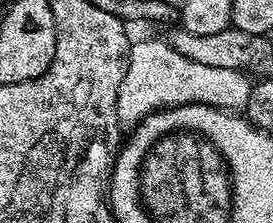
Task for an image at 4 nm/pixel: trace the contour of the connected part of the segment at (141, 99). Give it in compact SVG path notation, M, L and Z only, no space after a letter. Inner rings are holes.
M165 39L138 40L130 45L128 70L120 82L116 102L118 122L123 129L133 130L140 121L166 108L185 104L207 104L213 108L245 110L248 106L251 78L240 70L224 70L220 66L204 66L192 58L184 58Z

